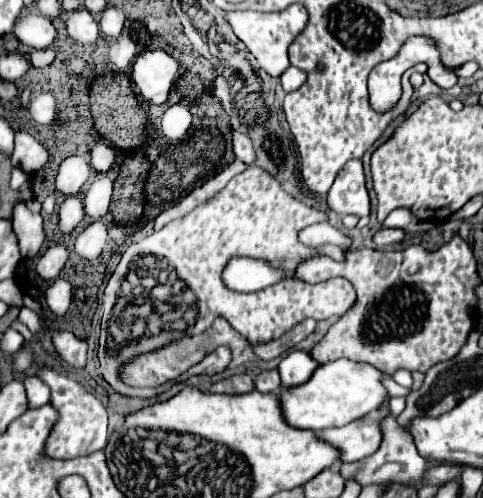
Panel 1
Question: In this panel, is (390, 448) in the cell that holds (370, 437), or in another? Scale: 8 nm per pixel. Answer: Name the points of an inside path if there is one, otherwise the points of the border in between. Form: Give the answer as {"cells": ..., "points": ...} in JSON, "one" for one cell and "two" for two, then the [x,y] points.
{"cells":"two","points":[[357,462],[362,460],[362,458],[366,458],[366,456],[370,456],[370,454],[374,454],[380,447],[383,438],[382,420],[387,415]]}

